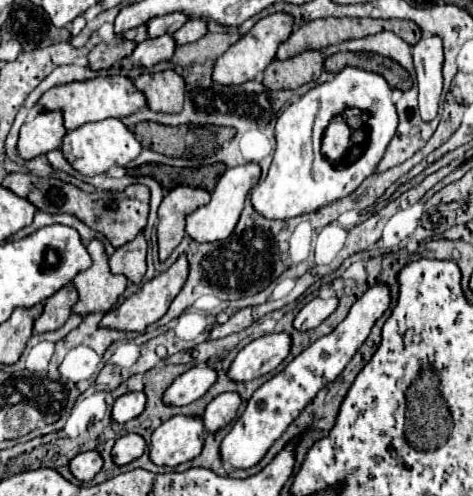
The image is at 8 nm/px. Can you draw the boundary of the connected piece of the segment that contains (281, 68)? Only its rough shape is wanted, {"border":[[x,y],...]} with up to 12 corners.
{"border":[[319,51],[273,61],[263,71],[269,89],[297,89],[323,71]]}

